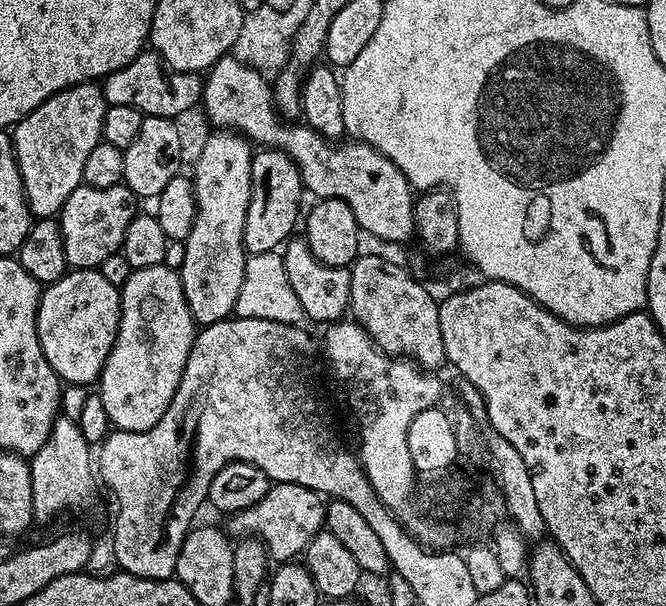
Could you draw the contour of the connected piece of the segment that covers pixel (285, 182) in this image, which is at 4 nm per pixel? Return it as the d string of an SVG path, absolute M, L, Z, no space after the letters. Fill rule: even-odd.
M257 151L252 157L252 189L244 222L244 247L249 253L279 249L293 235L292 227L295 224L297 227L301 215L302 185L298 166L288 157L287 152L275 151Z

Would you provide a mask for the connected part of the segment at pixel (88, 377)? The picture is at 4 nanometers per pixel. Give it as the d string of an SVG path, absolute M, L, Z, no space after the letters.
M73 268L41 291L40 305L36 308L36 333L42 346L46 362L56 371L65 385L88 384L99 381L112 344L116 341L116 331L120 325L120 288L106 282L99 270L94 268Z

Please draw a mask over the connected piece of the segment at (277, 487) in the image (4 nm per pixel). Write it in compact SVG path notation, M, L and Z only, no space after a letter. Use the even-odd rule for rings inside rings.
M273 483L268 493L257 504L235 513L232 524L240 534L255 536L268 549L269 557L276 562L288 562L299 557L308 544L325 527L325 505L321 497L306 486Z

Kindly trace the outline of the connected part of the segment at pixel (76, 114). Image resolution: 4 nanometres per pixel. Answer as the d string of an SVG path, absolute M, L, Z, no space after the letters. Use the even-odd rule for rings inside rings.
M69 86L43 100L29 116L16 121L11 133L12 147L23 182L25 200L29 211L37 219L55 217L65 204L66 198L83 183L86 157L102 140L100 124L104 121L104 109L96 106L88 108L88 104L78 104L76 92Z

